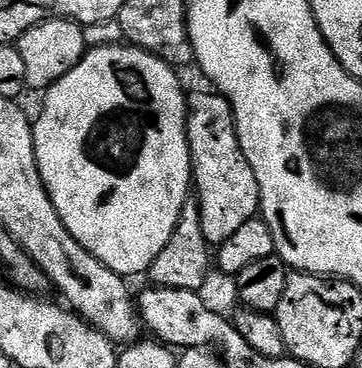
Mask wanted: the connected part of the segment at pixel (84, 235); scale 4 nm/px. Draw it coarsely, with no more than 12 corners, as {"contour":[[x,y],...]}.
{"contour":[[90,47],[33,141],[63,226],[148,273],[191,196],[178,69]]}

